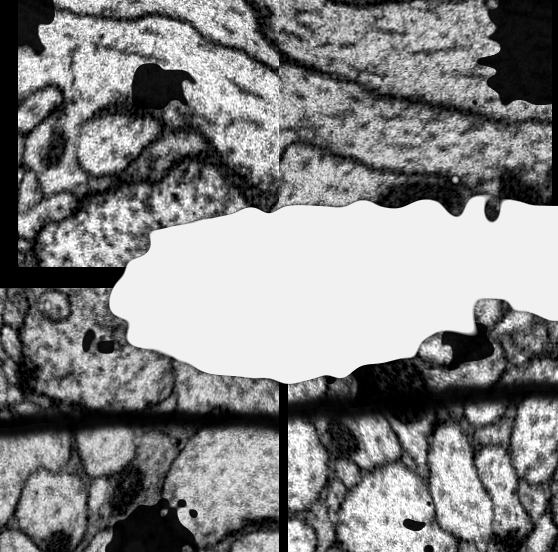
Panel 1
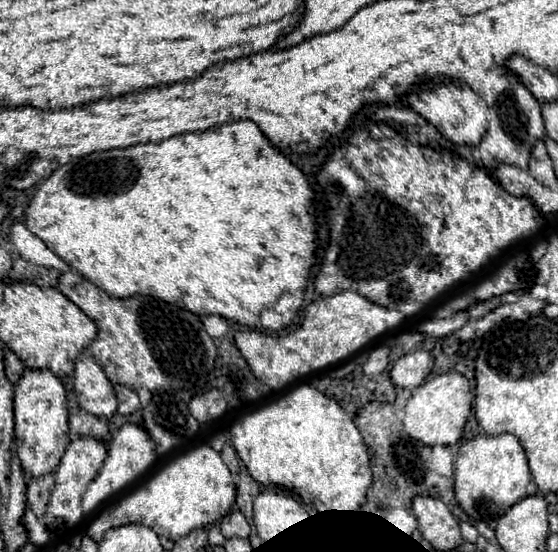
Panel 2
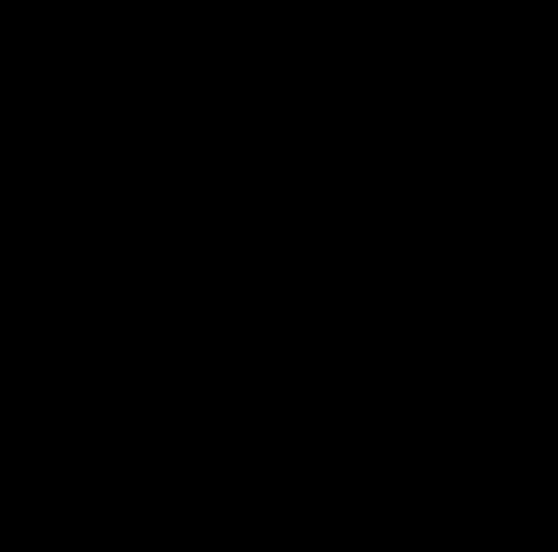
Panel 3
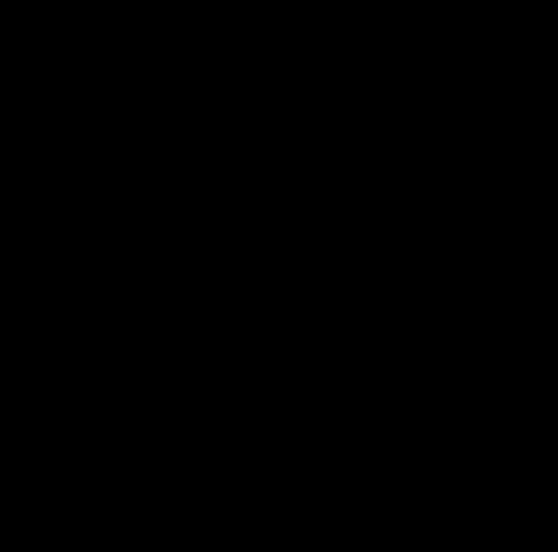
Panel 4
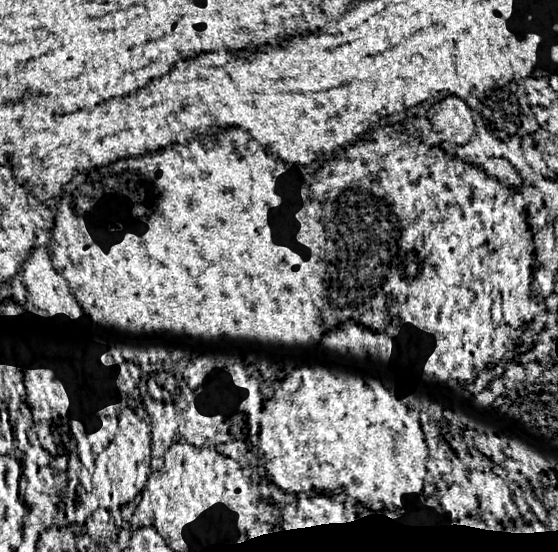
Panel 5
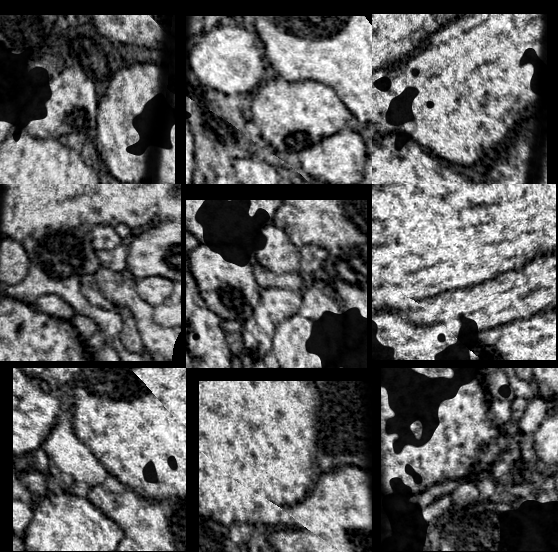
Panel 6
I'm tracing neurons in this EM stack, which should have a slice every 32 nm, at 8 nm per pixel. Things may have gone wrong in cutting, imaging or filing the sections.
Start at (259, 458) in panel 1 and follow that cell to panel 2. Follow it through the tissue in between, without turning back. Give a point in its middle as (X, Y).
(285, 432)

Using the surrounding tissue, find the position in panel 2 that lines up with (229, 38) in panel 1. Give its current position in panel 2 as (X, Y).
(324, 26)

